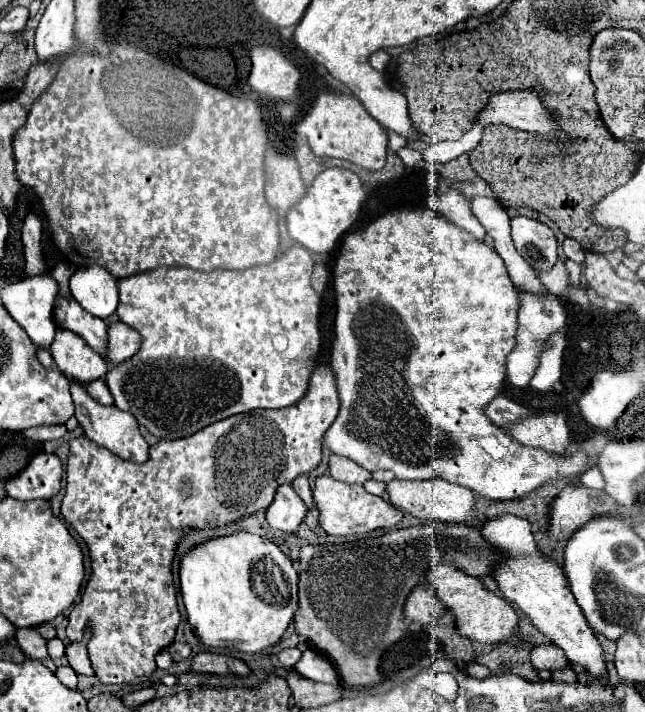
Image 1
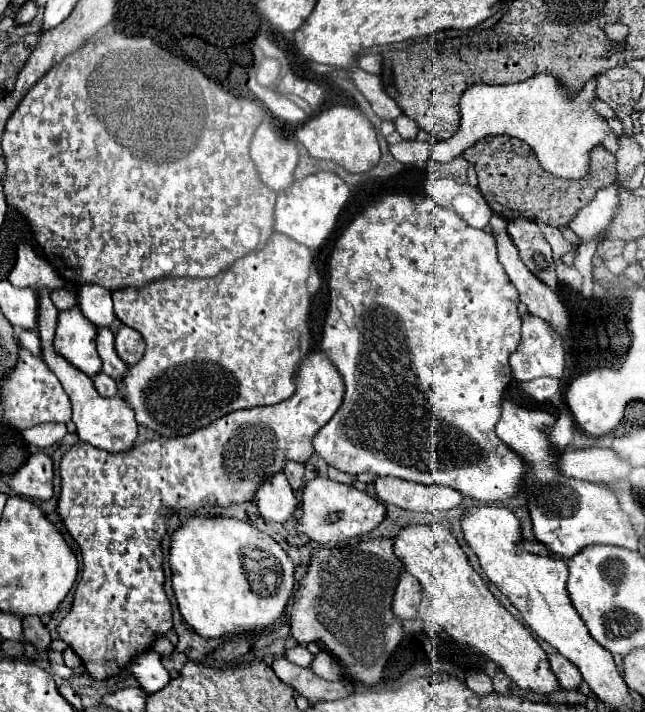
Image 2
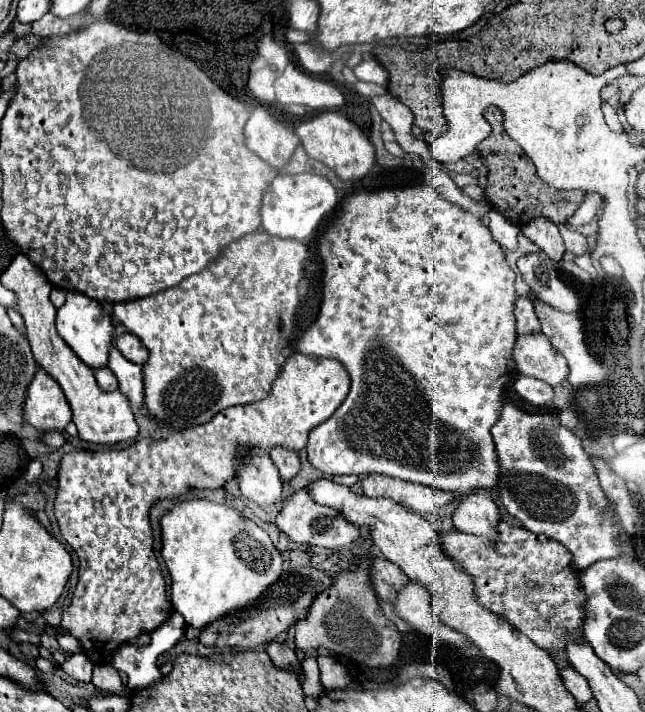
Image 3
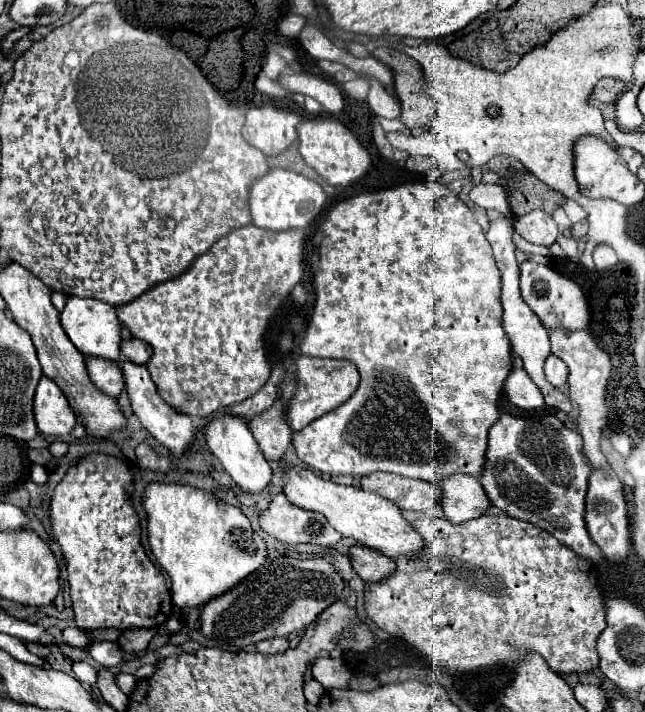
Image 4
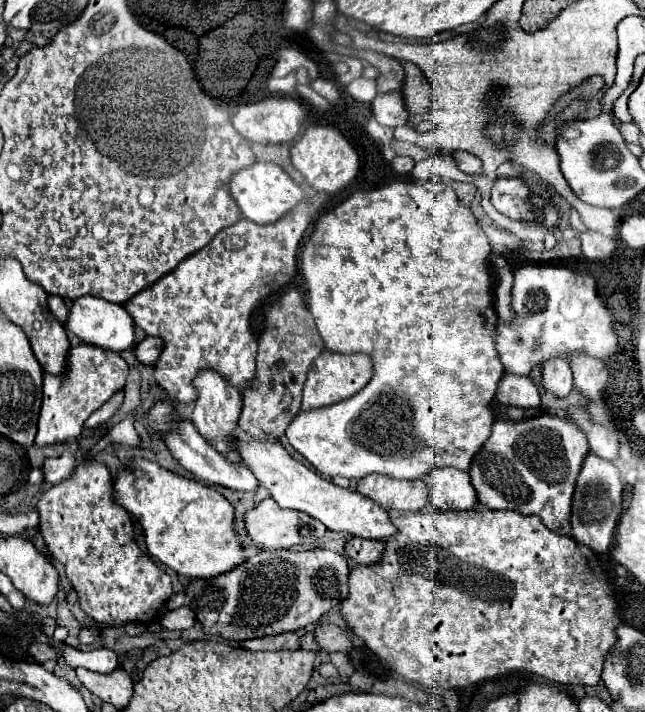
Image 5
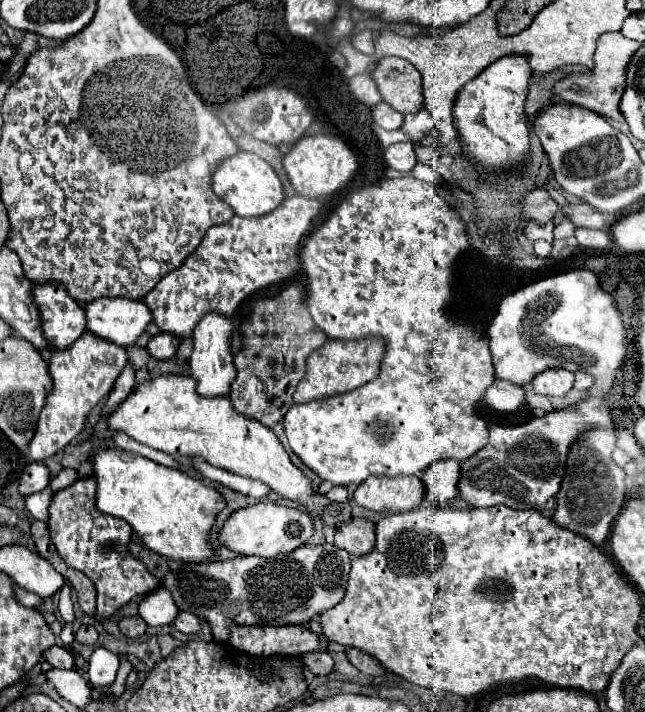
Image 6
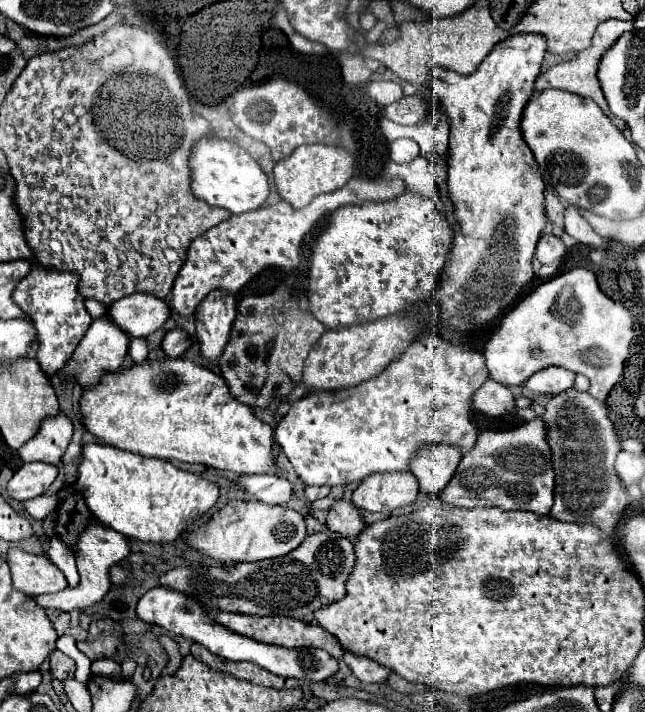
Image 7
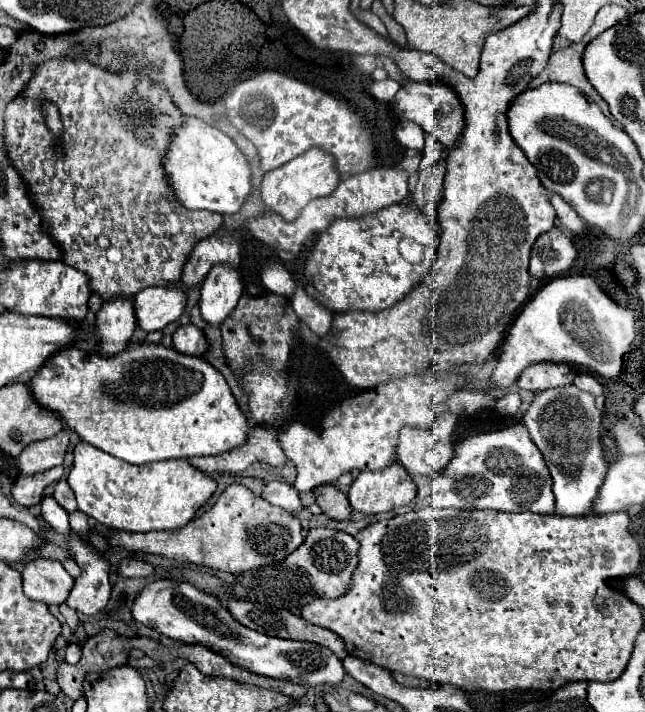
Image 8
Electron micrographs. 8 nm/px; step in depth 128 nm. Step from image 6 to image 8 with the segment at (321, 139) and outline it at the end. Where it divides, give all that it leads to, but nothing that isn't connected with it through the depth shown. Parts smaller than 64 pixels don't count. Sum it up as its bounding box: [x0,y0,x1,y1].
[262,148,340,220]

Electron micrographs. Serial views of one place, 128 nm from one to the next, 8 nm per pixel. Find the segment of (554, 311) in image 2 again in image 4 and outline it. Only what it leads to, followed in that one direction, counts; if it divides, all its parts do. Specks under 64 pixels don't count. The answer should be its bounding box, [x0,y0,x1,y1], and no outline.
[550,328,612,470]

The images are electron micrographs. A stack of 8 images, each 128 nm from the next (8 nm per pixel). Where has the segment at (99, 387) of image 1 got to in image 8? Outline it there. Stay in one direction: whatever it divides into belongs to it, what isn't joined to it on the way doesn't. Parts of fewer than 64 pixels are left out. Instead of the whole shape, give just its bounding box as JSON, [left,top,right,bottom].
[18,298,136,474]

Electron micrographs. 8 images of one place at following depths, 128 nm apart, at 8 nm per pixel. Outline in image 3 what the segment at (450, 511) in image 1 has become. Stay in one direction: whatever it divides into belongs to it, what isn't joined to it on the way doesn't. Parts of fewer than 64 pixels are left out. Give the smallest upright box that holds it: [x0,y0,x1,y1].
[362,474,454,514]

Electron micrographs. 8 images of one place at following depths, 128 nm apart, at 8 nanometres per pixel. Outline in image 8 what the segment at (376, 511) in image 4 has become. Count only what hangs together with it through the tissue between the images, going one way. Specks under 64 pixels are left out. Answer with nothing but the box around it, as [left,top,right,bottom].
[28,344,252,464]

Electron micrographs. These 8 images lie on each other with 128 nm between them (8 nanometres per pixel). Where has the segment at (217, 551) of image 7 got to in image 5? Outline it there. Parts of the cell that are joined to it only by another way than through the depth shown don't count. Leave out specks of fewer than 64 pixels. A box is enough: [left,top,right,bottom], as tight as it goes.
[246,498,326,548]

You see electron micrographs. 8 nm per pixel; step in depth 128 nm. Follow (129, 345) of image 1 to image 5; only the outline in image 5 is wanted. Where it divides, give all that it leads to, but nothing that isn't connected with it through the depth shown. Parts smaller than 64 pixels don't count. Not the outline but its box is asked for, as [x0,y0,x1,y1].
[134,338,162,364]

